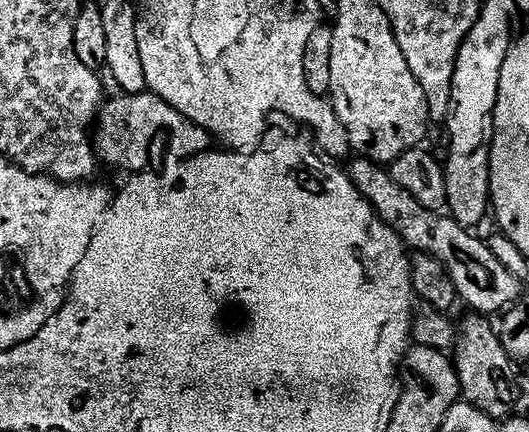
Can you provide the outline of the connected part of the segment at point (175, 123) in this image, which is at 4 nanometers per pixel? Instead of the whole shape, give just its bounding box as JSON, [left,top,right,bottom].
[93,93,213,174]

